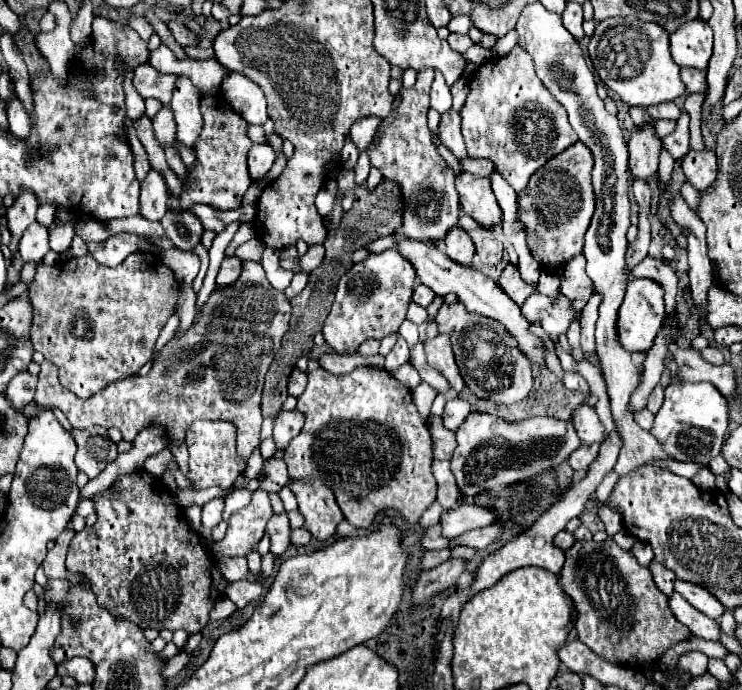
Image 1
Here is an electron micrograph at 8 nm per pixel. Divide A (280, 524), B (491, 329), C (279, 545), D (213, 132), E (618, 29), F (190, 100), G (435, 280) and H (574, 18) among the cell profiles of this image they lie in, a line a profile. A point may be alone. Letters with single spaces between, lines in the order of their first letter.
A C
B
D
E
F
G
H

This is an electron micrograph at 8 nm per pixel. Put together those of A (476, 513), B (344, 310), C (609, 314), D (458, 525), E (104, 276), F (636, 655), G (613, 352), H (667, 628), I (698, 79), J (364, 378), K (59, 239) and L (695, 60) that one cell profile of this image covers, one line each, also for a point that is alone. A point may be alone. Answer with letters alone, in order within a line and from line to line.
A D
B
C G
E
F H
I
J
K
L

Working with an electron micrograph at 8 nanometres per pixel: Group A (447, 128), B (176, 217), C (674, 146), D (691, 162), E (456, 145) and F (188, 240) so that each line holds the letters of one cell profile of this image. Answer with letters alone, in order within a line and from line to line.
A E
B F
C
D

